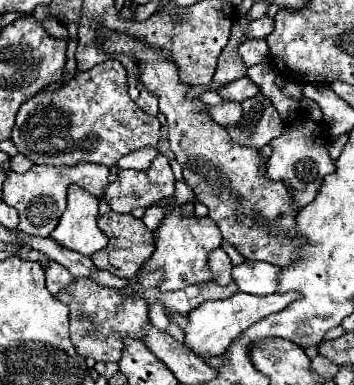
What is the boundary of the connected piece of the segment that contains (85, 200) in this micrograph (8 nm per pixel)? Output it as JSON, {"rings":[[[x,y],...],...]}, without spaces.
{"rings":[[[78,185],[68,187],[68,207],[50,237],[76,253],[92,257],[108,245],[108,237],[98,229],[98,199]]]}

